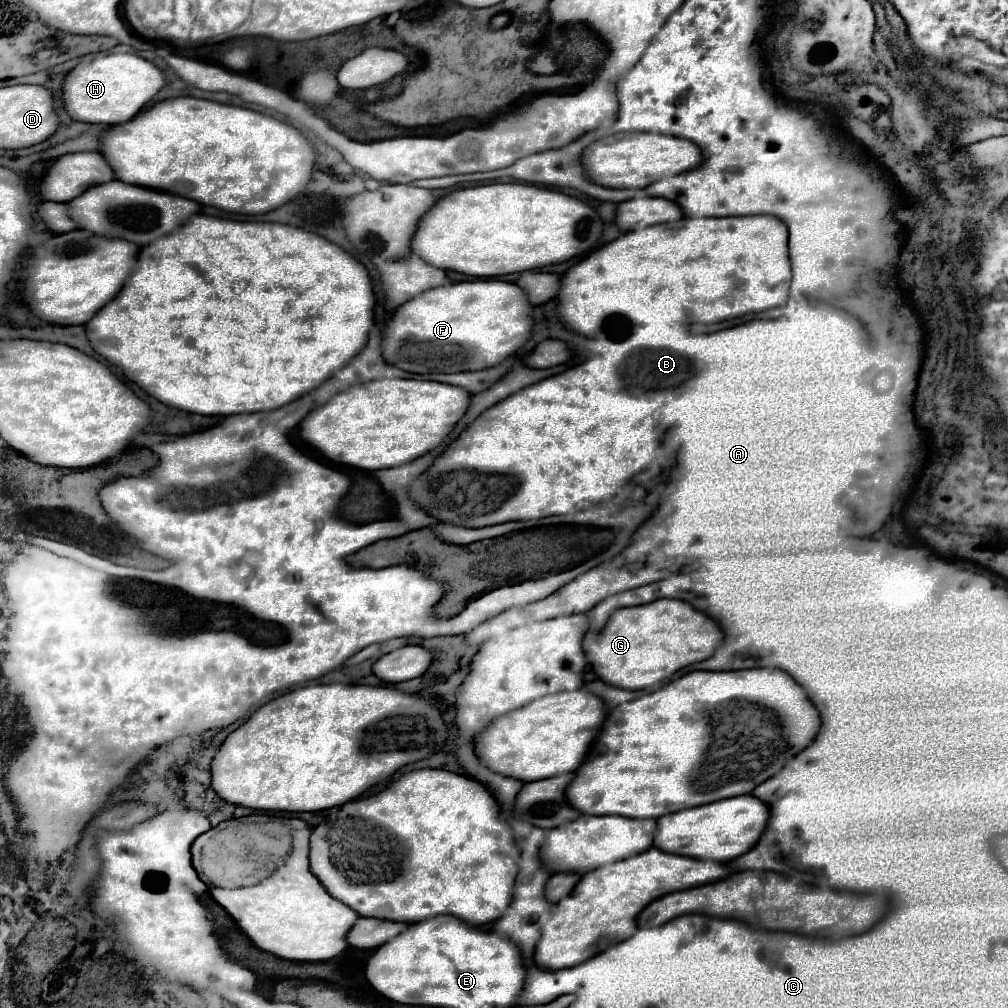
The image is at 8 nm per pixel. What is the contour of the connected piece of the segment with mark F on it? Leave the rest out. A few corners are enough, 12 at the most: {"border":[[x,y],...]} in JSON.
{"border":[[515,283],[403,303],[381,353],[409,373],[493,367],[529,339]]}

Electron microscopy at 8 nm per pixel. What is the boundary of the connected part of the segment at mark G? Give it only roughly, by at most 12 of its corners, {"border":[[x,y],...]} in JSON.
{"border":[[679,599],[615,609],[585,657],[637,691],[709,659],[719,625]]}

